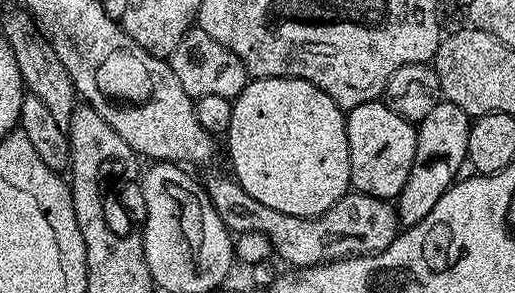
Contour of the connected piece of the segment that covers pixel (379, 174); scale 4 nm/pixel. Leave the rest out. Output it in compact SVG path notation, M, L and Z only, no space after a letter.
M382 99L373 102L365 102L361 106L350 109L346 113L347 118L347 137L349 138L349 162L351 163L351 188L356 192L364 192L370 196L376 196L382 200L394 201L396 196L401 194L401 190L405 186L405 182L409 178L409 170L413 170L413 154L417 154L417 134L415 133L416 125L412 121L407 120L401 114L394 112L390 106Z

